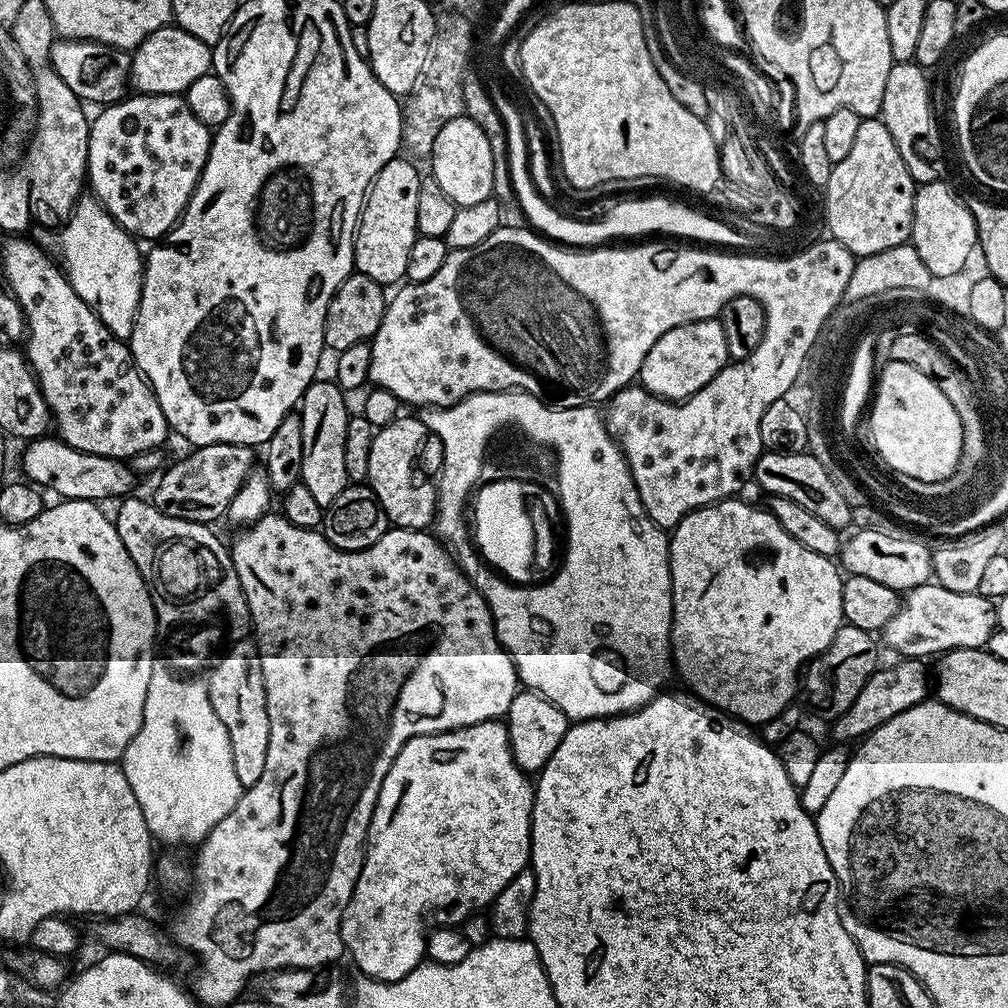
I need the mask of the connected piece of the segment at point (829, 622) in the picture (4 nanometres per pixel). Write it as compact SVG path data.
M725 498L705 508L695 508L686 513L671 529L668 541L668 565L672 575L672 638L670 641L670 656L674 668L680 671L680 676L689 684L695 695L706 704L718 708L729 716L743 720L749 726L763 726L775 720L777 716L790 707L796 696L796 679L801 679L802 669L814 657L827 650L834 642L841 624L845 623L842 610L842 594L844 580L839 567L829 557L807 549L802 542L796 541L781 524L781 517L771 516L764 508L755 508L741 498Z

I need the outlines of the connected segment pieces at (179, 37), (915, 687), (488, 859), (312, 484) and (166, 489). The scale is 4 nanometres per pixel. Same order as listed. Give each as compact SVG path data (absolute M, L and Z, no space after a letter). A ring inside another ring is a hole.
M165 26L154 30L132 52L131 87L140 94L187 93L190 82L212 72L212 48L202 38L194 38L186 30Z
M900 658L897 664L889 668L877 667L876 673L858 690L858 698L854 698L850 709L831 723L832 734L837 743L846 744L848 740L867 737L878 726L882 726L890 718L923 704L930 696L930 676L924 669L925 661L920 658Z
M503 719L478 722L474 726L455 728L449 732L435 732L429 736L415 736L402 746L398 758L390 766L376 799L376 809L368 827L368 838L364 849L364 865L360 867L360 877L352 895L350 905L350 956L370 979L386 983L398 982L421 964L428 950L428 934L441 926L460 926L481 910L487 909L496 895L529 867L532 855L532 802L534 784L529 773L521 770L512 757L512 747L508 737L508 726Z
M314 380L304 391L298 406L301 434L305 442L300 482L309 497L321 508L327 507L334 495L347 488L350 478L345 470L346 426L350 410L347 410L344 399L346 399L345 393L338 384L333 381Z
M211 444L192 450L185 460L163 469L164 477L156 488L156 509L170 518L194 520L197 524L208 524L225 515L234 493L253 467L252 456L243 444Z

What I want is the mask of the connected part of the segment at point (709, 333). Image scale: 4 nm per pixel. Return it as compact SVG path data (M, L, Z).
M719 319L695 320L693 324L683 324L658 338L654 346L646 354L644 365L638 373L638 380L643 391L652 393L653 396L660 397L661 400L673 402L683 402L688 397L693 396L702 386L706 386L713 378L721 372L724 365L729 363L730 357L727 350L726 334Z

